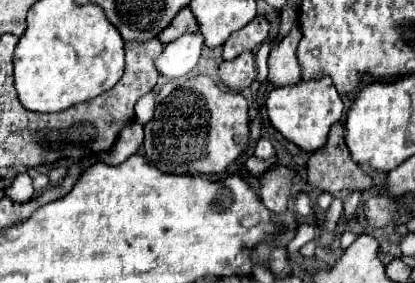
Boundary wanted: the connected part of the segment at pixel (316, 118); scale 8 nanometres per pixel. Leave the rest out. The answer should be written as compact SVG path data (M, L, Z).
M330 78L320 80L302 80L292 86L272 88L266 96L266 112L272 126L290 142L300 146L306 152L316 152L324 146L328 130L342 118L344 104L336 92Z

